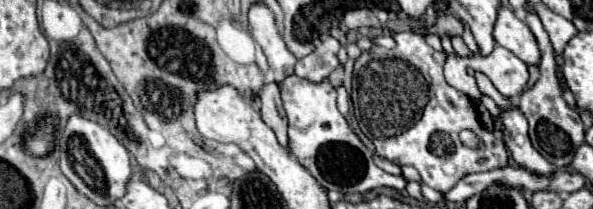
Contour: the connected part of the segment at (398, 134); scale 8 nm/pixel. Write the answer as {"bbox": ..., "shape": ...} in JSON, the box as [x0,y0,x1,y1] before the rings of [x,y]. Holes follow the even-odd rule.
{"bbox":[353,33,509,193],"shape":[[[397,33],[393,35],[397,41],[395,49],[385,49],[373,45],[371,51],[363,51],[361,57],[355,61],[355,71],[353,71],[353,103],[357,105],[359,101],[359,123],[361,131],[373,141],[375,153],[383,155],[387,161],[397,163],[397,165],[411,165],[419,171],[423,177],[423,183],[429,187],[445,193],[457,179],[469,175],[469,173],[479,173],[479,171],[493,171],[499,167],[505,167],[509,161],[509,153],[505,149],[505,143],[495,137],[495,133],[489,133],[481,123],[479,115],[469,101],[469,97],[451,85],[445,83],[443,79],[443,61],[445,53],[433,51],[423,37],[415,33]],[[463,129],[471,129],[479,139],[481,139],[481,149],[471,149],[465,147],[459,139],[459,133]],[[479,159],[485,159],[485,163],[479,163]]]}

